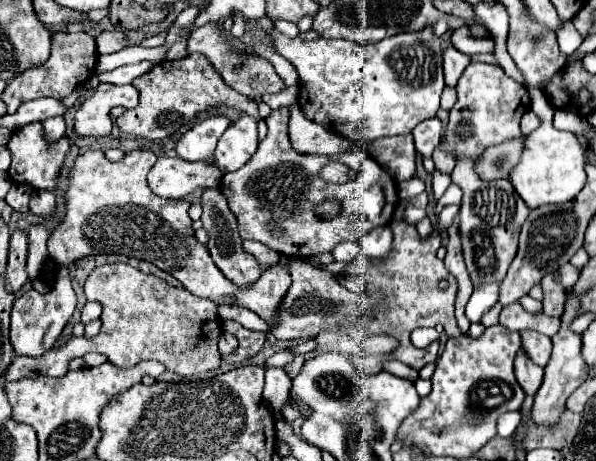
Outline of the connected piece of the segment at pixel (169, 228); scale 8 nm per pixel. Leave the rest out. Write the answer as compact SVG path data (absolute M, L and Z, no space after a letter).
M85 151L77 157L71 183L65 193L65 221L49 237L49 257L57 265L69 267L85 255L115 253L149 261L173 275L187 291L205 299L235 295L241 307L255 311L271 325L281 301L291 287L291 275L283 265L265 269L255 287L235 287L213 263L205 245L195 239L193 221L189 217L191 203L187 199L163 199L147 185L147 173L155 165L157 155L151 151L129 151L117 163L111 163L103 151Z

